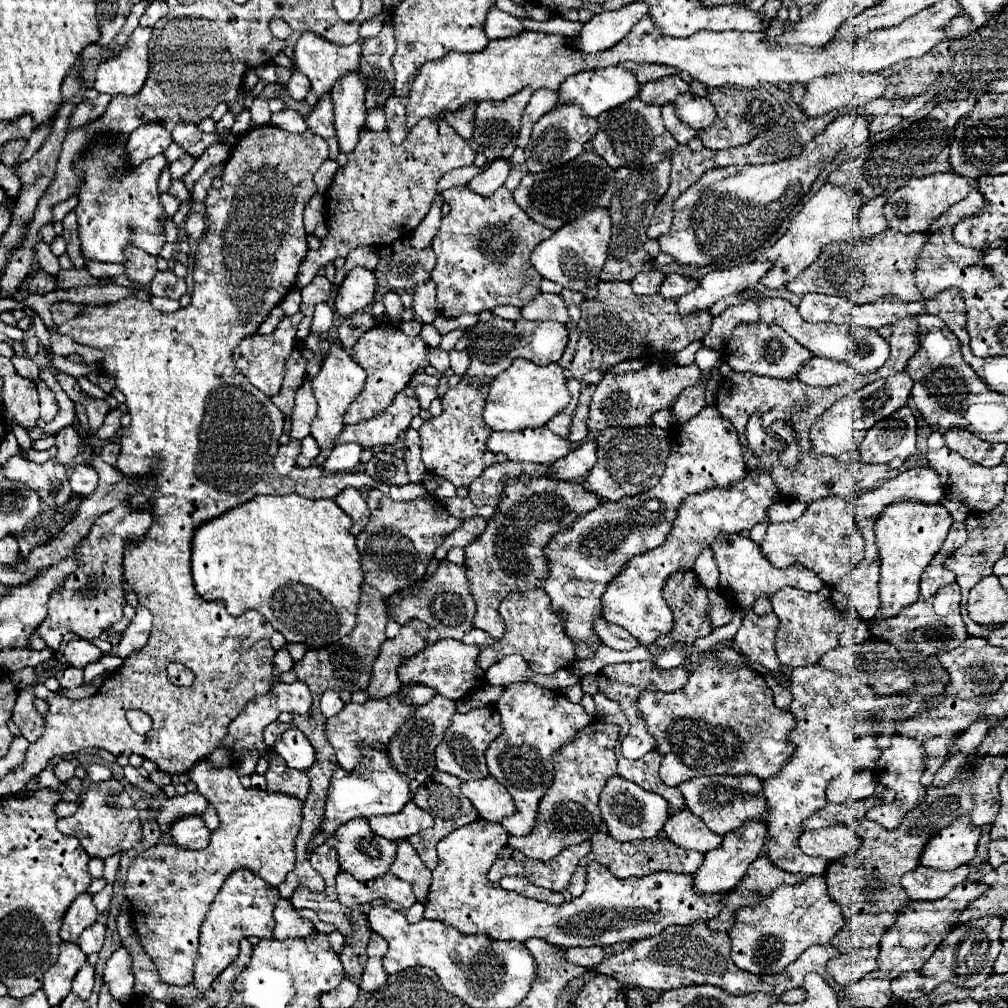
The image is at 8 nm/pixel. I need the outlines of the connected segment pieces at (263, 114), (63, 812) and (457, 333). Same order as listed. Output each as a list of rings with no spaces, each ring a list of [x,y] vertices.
[[[255,98],[251,104],[251,124],[253,126],[263,126],[267,124],[271,118],[271,110],[267,106],[267,100],[263,98]]]
[[[79,798],[77,802],[65,802],[65,800],[59,800],[59,802],[53,806],[53,810],[55,810],[55,814],[57,814],[59,818],[63,818],[63,816],[71,816],[71,814],[77,810],[79,804],[81,804],[81,798]]]
[[[453,330],[453,332],[449,332],[449,334],[445,334],[443,336],[443,340],[441,340],[441,348],[443,350],[453,350],[455,348],[455,344],[457,344],[457,338],[461,338],[465,334],[465,330]]]

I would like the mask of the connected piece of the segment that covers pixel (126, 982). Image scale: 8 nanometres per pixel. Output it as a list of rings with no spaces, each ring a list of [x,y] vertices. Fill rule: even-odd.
[[[119,946],[107,960],[103,980],[109,982],[109,990],[119,1002],[127,1002],[125,998],[133,992],[135,978],[131,974],[131,954],[125,946]]]

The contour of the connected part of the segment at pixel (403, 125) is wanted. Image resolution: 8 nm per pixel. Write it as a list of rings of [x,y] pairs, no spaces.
[[[391,96],[385,104],[385,114],[387,114],[387,130],[393,140],[393,144],[401,144],[407,138],[407,114],[405,114],[405,100],[403,98]]]

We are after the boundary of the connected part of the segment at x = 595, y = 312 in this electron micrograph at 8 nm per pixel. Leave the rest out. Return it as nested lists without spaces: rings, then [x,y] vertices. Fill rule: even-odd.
[[[599,282],[599,294],[595,298],[585,298],[581,302],[581,318],[579,318],[579,342],[575,350],[575,358],[571,362],[571,376],[581,378],[583,374],[595,370],[595,368],[609,368],[623,360],[649,360],[659,354],[675,354],[689,346],[695,340],[703,340],[711,326],[711,314],[709,312],[693,312],[685,318],[677,314],[677,302],[665,300],[661,294],[653,296],[637,296],[633,294],[629,282]]]

